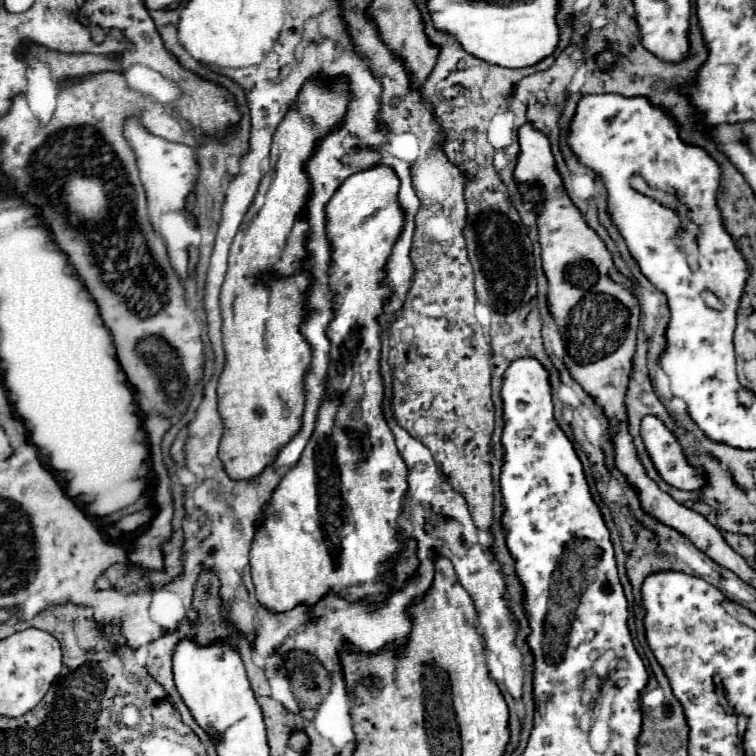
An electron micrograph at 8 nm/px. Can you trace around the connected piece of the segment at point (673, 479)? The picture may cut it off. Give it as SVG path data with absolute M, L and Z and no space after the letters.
M643 418L641 438L655 468L667 484L679 490L701 490L701 486L705 486L705 470L687 460L675 434L659 418Z

